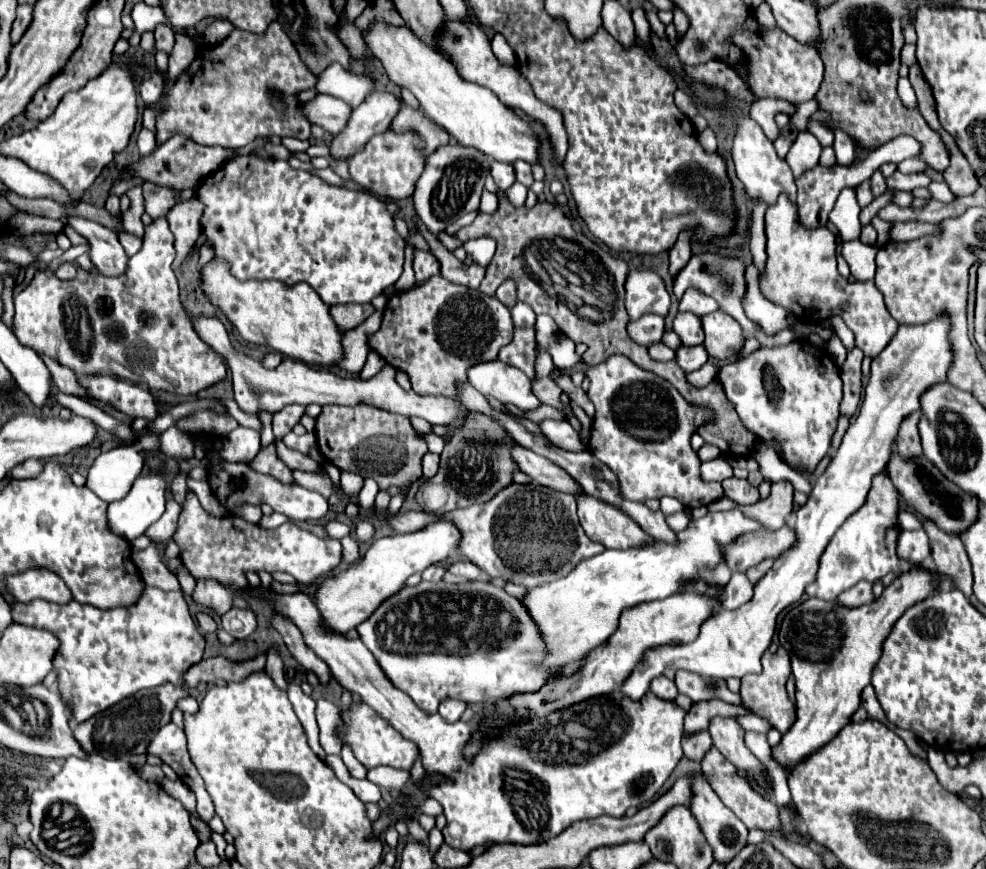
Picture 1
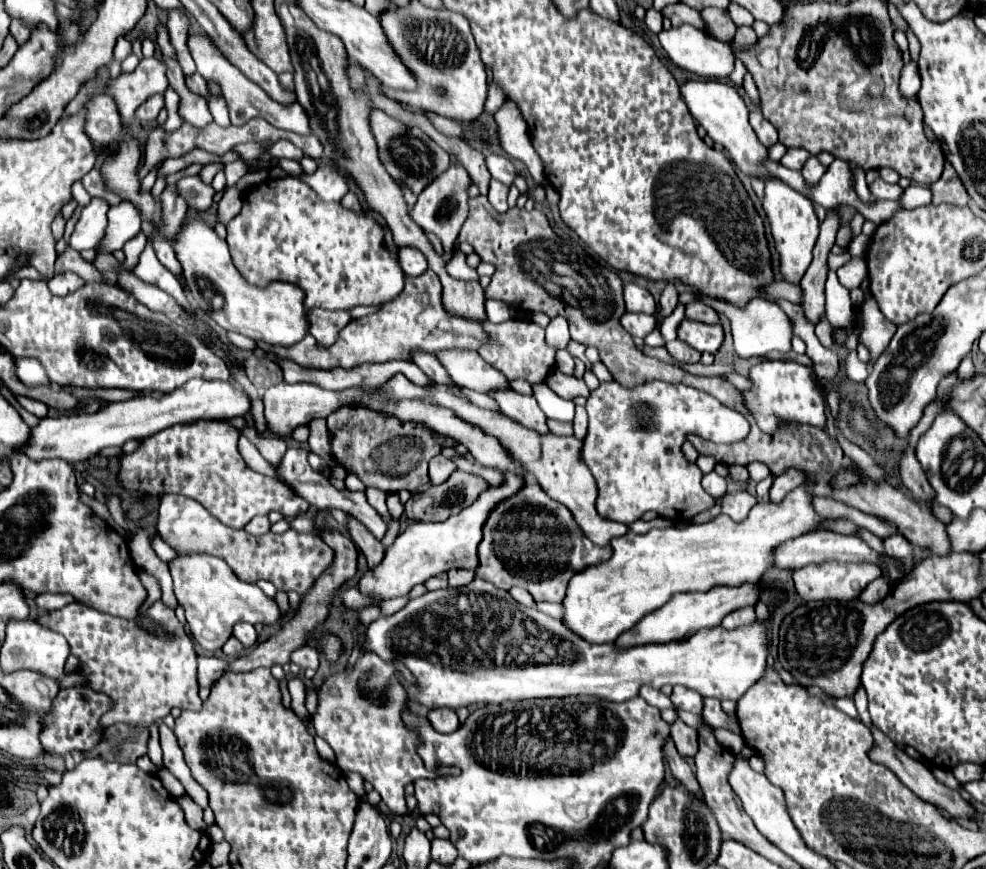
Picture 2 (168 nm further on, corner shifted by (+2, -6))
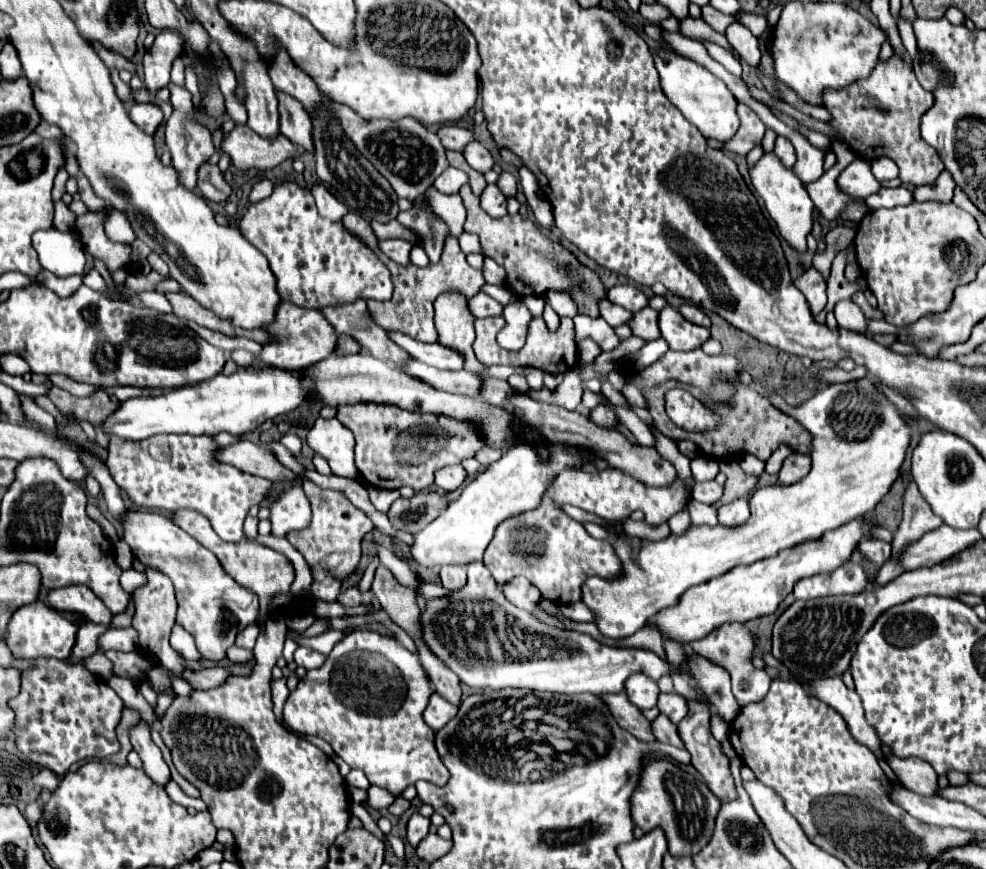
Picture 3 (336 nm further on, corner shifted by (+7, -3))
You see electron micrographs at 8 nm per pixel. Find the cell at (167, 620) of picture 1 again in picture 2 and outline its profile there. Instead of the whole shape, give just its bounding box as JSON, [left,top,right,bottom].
[36,600,202,726]

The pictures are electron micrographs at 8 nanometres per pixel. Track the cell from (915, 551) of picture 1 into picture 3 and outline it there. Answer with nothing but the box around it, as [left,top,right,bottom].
[857,539,891,583]

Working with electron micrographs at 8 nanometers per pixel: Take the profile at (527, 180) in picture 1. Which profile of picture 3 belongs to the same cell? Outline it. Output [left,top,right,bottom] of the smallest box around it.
[463,141,493,173]

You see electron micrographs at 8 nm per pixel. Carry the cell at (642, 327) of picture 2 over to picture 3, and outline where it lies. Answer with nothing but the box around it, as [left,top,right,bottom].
[599,299,633,327]

